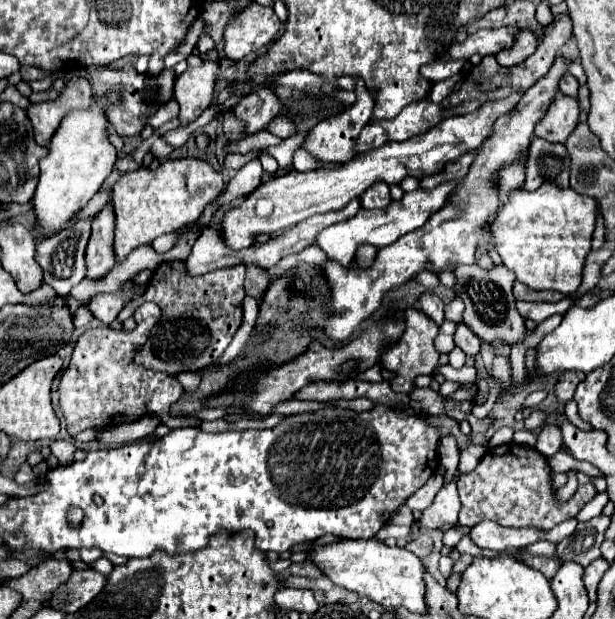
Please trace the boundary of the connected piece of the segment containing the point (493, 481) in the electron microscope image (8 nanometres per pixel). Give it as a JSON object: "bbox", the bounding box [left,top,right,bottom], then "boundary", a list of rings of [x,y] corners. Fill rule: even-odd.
{"bbox":[458,443,598,529],"boundary":[[[506,443],[482,457],[478,467],[470,473],[462,473],[458,479],[458,493],[462,501],[460,525],[474,527],[476,523],[490,519],[502,527],[538,527],[552,529],[564,519],[572,519],[578,511],[598,493],[594,483],[578,485],[578,491],[570,501],[556,501],[556,487],[552,483],[554,471],[548,459],[534,447],[524,447],[518,443]]]}

